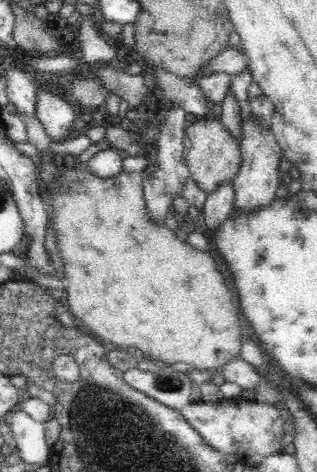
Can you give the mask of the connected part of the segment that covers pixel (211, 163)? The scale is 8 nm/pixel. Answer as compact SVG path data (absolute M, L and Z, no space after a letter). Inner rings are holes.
M218 118L200 120L187 127L183 143L183 154L190 168L191 178L206 196L215 192L224 182L232 185L243 164L242 152L239 142L231 137Z

